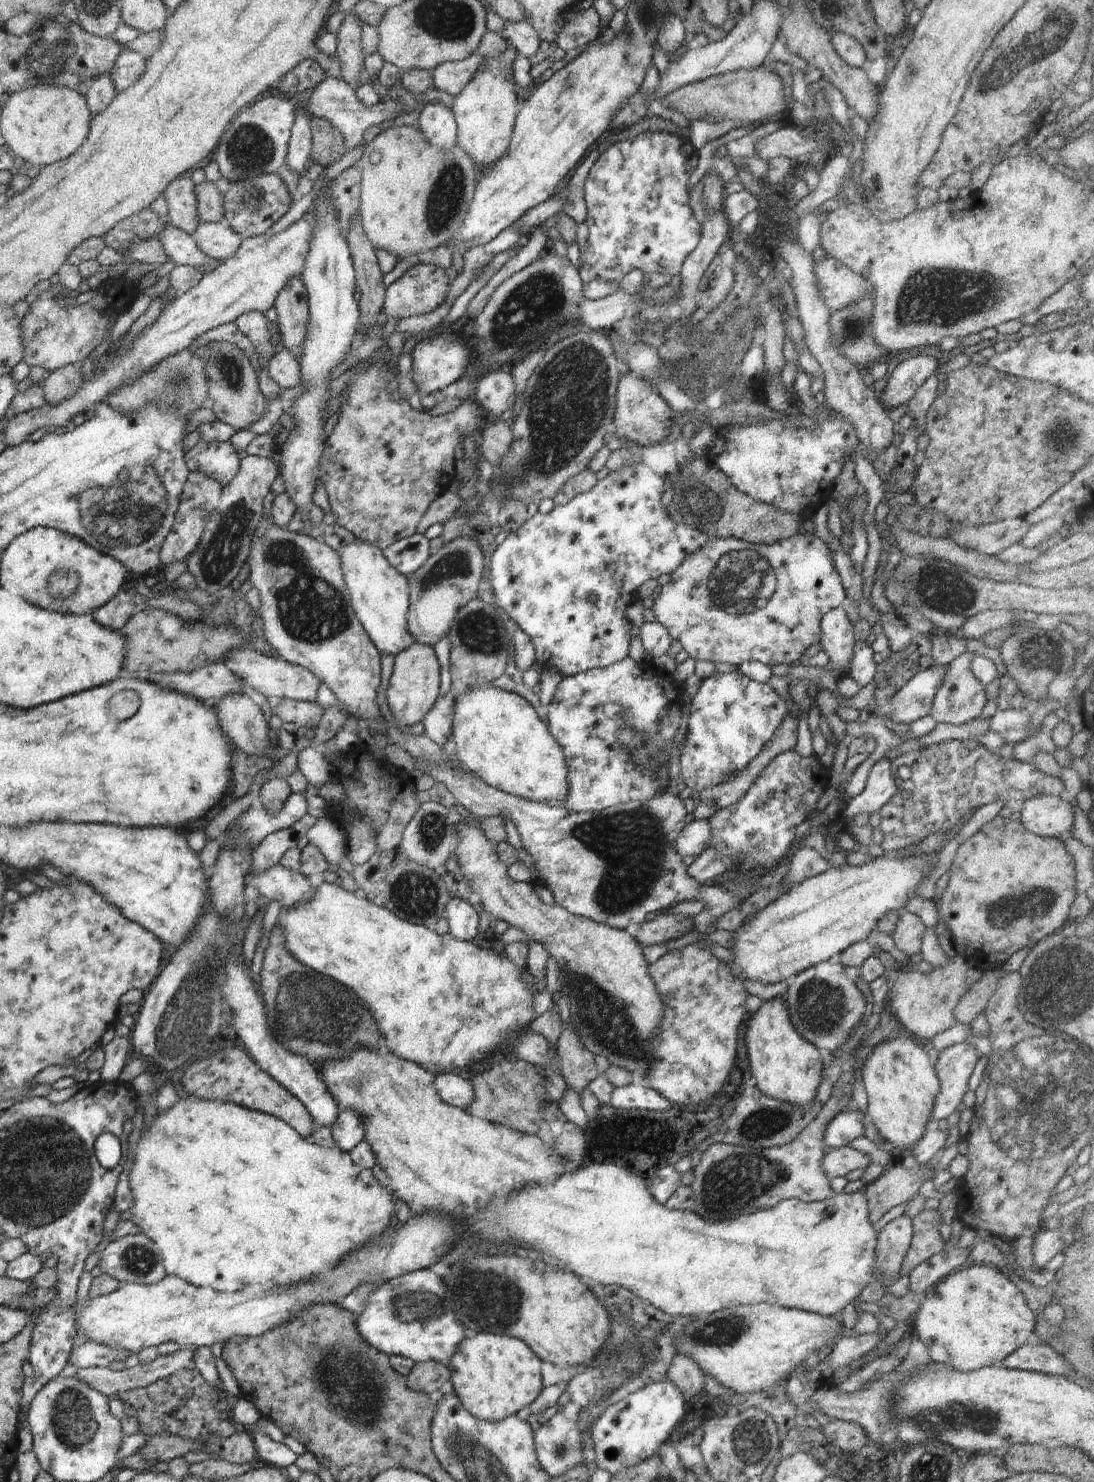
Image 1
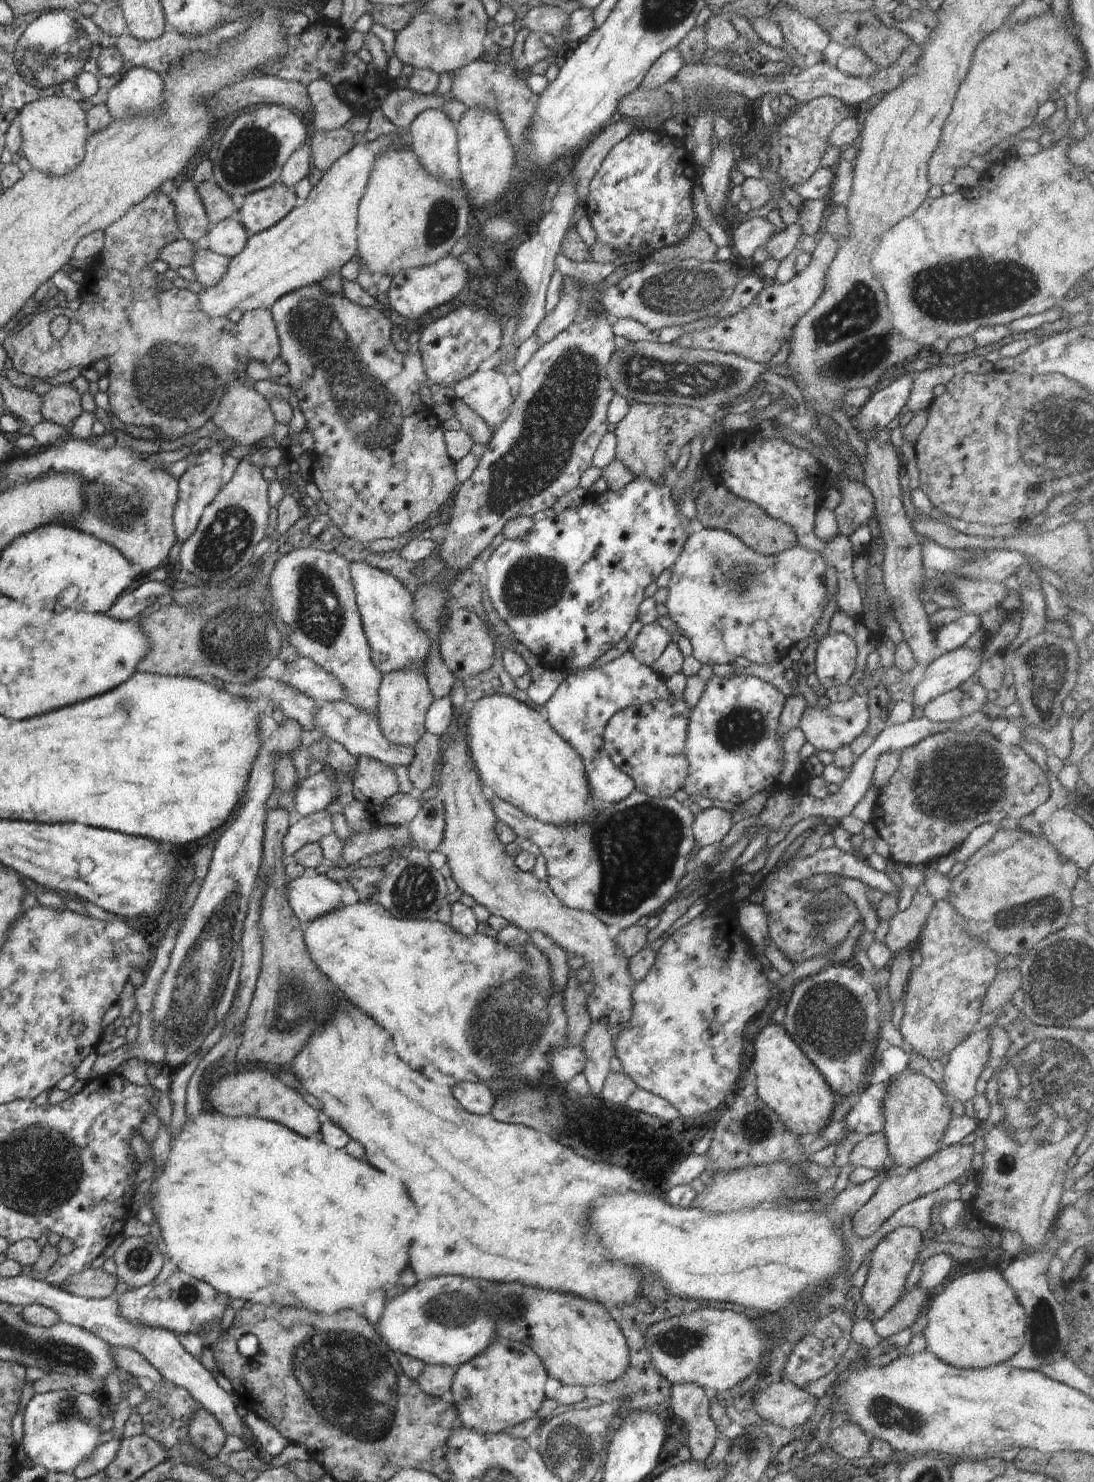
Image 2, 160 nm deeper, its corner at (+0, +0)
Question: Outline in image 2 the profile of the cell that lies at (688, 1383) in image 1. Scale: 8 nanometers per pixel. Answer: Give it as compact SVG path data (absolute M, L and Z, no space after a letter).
M672 1384L671 1410L688 1429L686 1446L691 1452L691 1458L700 1462L707 1460L719 1435L709 1415L709 1399L710 1394L697 1384Z

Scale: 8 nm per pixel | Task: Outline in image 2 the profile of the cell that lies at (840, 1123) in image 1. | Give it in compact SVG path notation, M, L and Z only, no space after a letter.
M892 1079L868 1085L861 1093L856 1106L846 1115L846 1126L858 1134L868 1136L883 1132L885 1116L883 1102Z

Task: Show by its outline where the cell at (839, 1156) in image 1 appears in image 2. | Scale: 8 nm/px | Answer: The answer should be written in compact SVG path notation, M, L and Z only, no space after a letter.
M879 1132L865 1136L853 1148L850 1163L855 1168L857 1166L866 1166L866 1168L881 1171L882 1166L885 1163L889 1163L886 1135L883 1132Z

